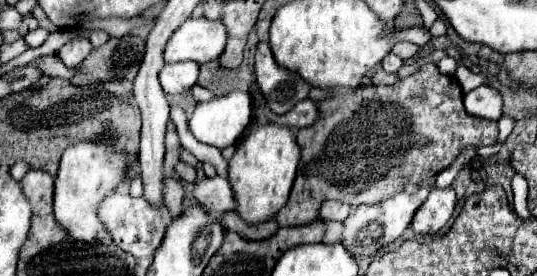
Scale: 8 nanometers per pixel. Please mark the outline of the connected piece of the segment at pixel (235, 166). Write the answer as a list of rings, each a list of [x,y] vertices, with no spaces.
[[[260,124],[256,132],[246,134],[228,162],[228,180],[236,192],[236,210],[240,216],[244,216],[244,220],[252,220],[254,224],[270,220],[290,196],[298,162],[300,146],[290,128],[278,124]]]

